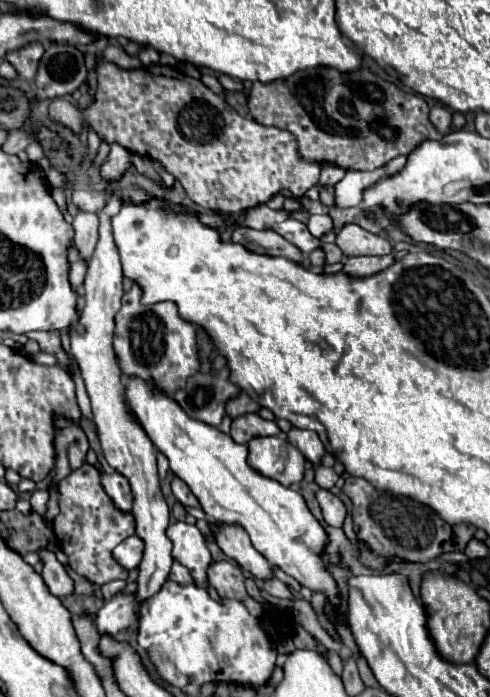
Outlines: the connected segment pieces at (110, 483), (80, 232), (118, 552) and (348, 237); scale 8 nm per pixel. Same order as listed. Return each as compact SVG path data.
M113 472L113 474L105 474L101 476L101 484L105 488L105 492L111 496L111 500L115 502L115 506L123 512L129 512L131 506L133 506L133 492L131 492L131 484L129 480L119 474L119 472Z
M79 212L73 220L73 230L75 230L73 246L87 264L97 244L97 226L99 226L99 218L89 212Z
M135 534L129 536L127 540L123 540L123 544L119 544L113 550L113 556L127 570L137 568L139 566L139 560L143 556L143 540L139 540L139 536L135 536Z
M345 224L335 242L345 256L383 256L393 250L387 238L371 234L357 224Z

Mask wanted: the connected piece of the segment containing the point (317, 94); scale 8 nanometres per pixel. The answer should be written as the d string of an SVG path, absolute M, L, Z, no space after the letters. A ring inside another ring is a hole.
M307 68L295 72L289 78L275 80L271 84L253 82L249 94L249 112L263 126L277 126L291 130L301 148L301 156L309 162L331 162L343 170L375 170L397 158L409 154L423 140L439 140L441 134L429 120L429 106L423 98L411 92L403 92L393 82L383 80L367 68L355 72L339 72L335 68Z

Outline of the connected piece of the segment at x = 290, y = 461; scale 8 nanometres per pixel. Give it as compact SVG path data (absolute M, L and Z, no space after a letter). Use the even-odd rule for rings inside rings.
M257 436L255 440L249 440L247 446L247 462L259 474L277 480L283 486L291 486L303 480L305 456L285 438Z

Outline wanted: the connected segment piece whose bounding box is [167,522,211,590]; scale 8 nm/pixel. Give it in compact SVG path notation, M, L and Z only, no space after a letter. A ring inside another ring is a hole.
M173 522L167 528L167 538L173 542L173 558L191 572L193 582L199 588L207 590L207 568L211 564L211 552L199 528L185 522Z

